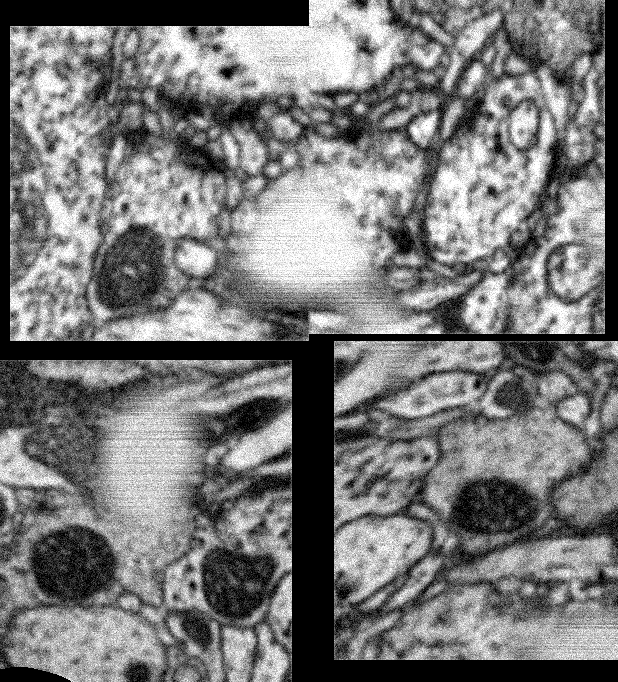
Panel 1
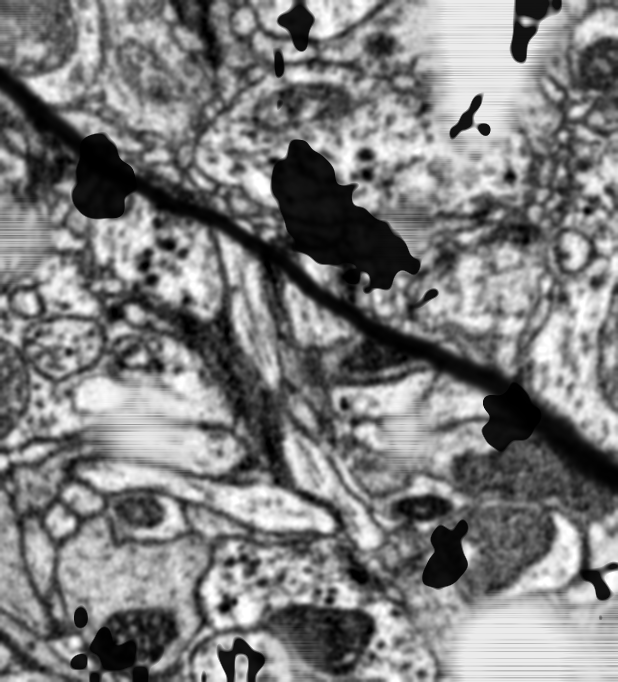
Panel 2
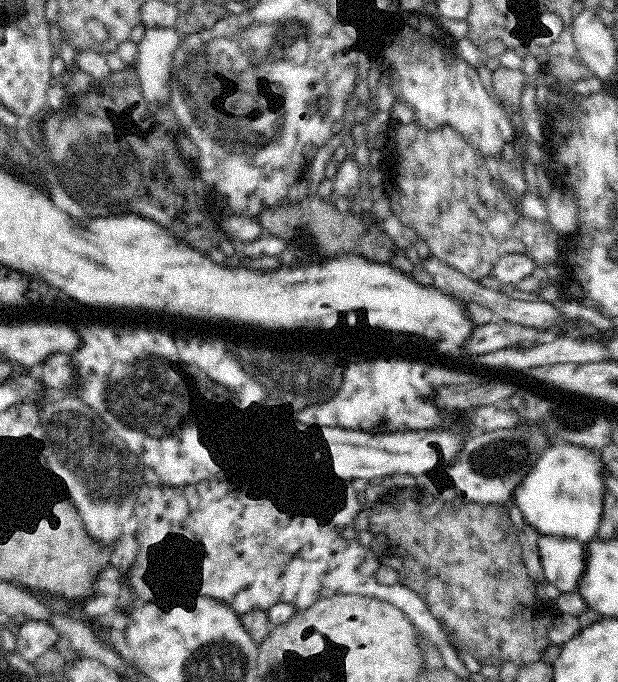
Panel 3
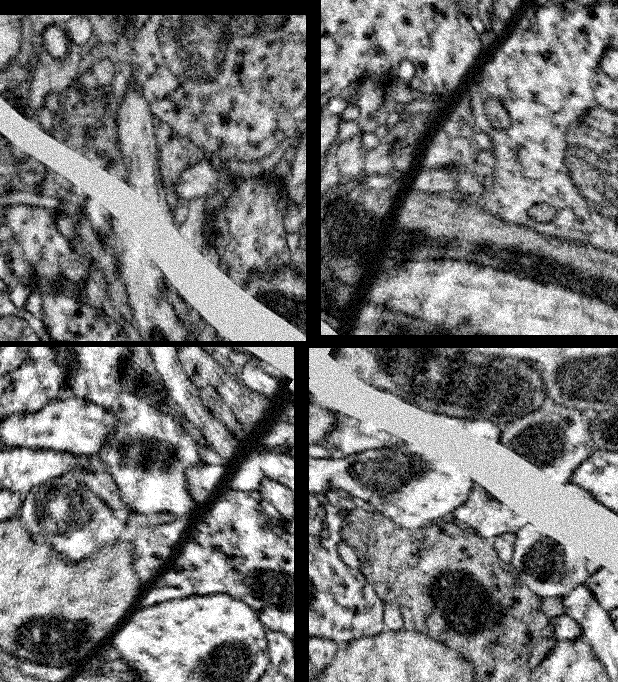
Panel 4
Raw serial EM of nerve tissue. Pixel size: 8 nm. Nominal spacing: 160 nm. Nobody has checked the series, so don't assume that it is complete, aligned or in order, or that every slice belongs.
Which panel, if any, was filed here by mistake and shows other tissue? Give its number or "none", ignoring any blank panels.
none

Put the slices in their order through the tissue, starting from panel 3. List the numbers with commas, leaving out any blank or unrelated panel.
3, 4, 2, 1

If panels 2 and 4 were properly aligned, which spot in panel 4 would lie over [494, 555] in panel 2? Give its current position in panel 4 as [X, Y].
[407, 493]

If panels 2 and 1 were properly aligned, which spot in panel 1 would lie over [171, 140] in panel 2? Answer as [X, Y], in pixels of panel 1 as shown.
[458, 21]

